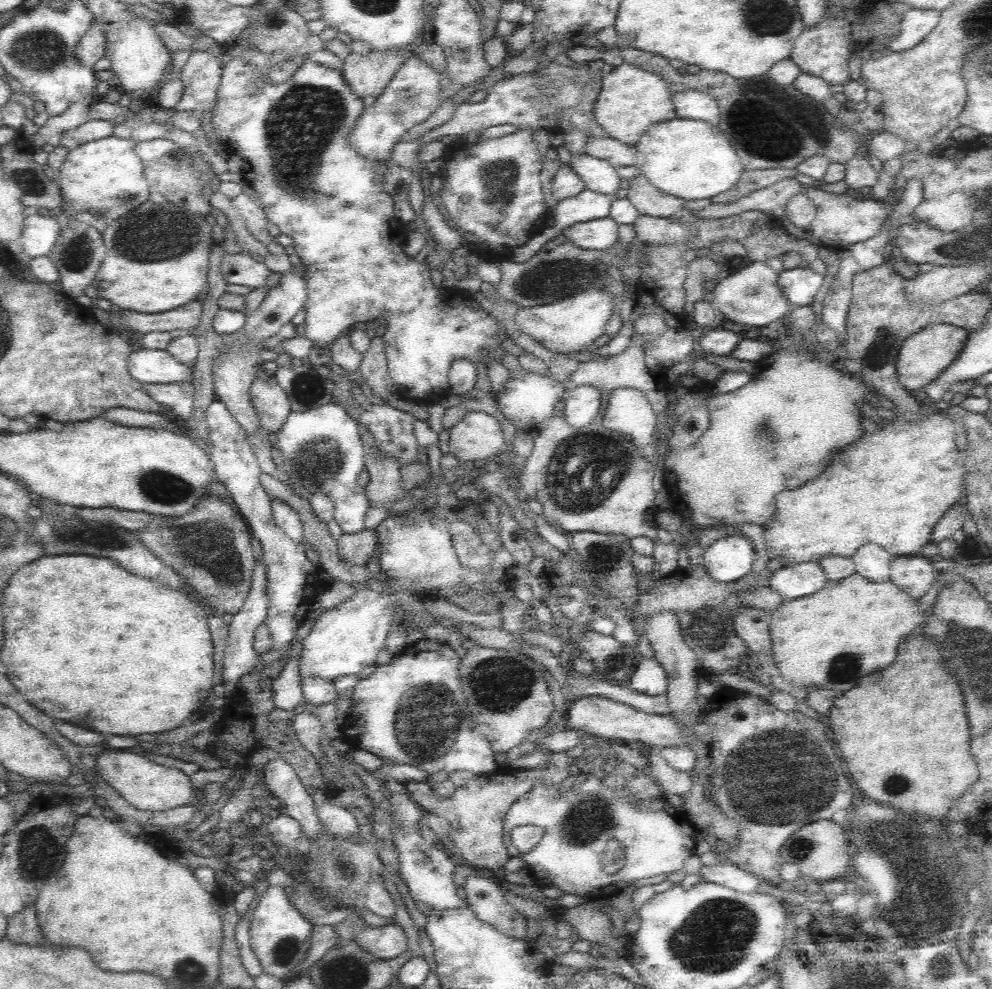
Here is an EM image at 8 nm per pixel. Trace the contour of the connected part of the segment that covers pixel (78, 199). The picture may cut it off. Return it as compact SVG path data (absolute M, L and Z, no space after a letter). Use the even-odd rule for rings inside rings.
M114 135L81 144L69 150L59 168L59 185L70 212L90 210L104 216L104 220L116 220L138 208L148 200L149 184L144 176L144 162L134 151L134 139L124 140Z

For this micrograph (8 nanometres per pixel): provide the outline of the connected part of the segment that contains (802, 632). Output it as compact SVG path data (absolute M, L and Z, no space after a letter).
M856 572L837 581L827 580L818 592L784 600L769 614L772 659L786 681L802 685L809 691L826 689L841 694L855 687L862 676L890 666L896 658L900 640L912 634L918 624L924 624L929 611L890 580L874 582Z

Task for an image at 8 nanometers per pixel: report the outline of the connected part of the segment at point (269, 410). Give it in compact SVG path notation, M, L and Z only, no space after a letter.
M262 369L250 384L250 400L258 413L261 428L268 434L278 432L291 412L286 391L273 373Z

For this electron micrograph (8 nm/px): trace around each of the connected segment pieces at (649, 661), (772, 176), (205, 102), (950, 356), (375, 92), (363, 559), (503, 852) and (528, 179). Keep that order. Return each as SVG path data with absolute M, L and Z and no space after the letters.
M644 657L640 660L635 672L628 678L626 686L642 694L659 695L667 689L667 680L664 667L655 657Z
M796 168L746 169L735 187L713 196L712 200L724 204L736 202L750 192L766 188L785 178L794 178L796 174Z
M221 47L218 54L202 50L191 54L180 70L183 94L175 106L177 111L199 110L210 115L222 76L224 49Z
M927 324L909 336L900 347L896 370L900 384L906 390L928 386L959 355L969 331L953 324Z
M412 47L402 51L371 51L366 56L352 52L342 68L344 80L358 96L371 100L382 94L396 71L413 54Z
M365 529L357 534L343 534L337 542L338 553L350 565L366 565L378 546L375 530Z
M558 752L552 754L552 758L547 760L543 769L534 770L518 770L514 768L514 772L492 772L486 774L475 775L475 777L456 788L451 796L444 797L444 795L437 794L428 781L408 780L405 782L406 792L415 800L424 811L433 812L442 818L450 821L451 828L448 832L448 839L458 847L459 854L462 854L464 863L478 870L482 868L502 868L508 861L511 855L503 844L503 822L506 813L510 806L518 800L522 794L526 794L528 790L532 790L532 786L536 786L538 782L546 786L561 786L567 784L570 778L570 762L574 762L574 758L568 758L566 752Z
M519 130L509 136L498 138L479 138L476 143L468 143L463 137L458 137L452 146L446 146L445 162L437 172L442 179L442 186L436 200L444 203L443 211L448 212L455 228L459 232L470 232L486 241L494 252L504 252L502 248L518 248L530 240L534 234L536 222L546 212L542 194L540 170L545 160L545 152L537 148L537 144L528 130Z

